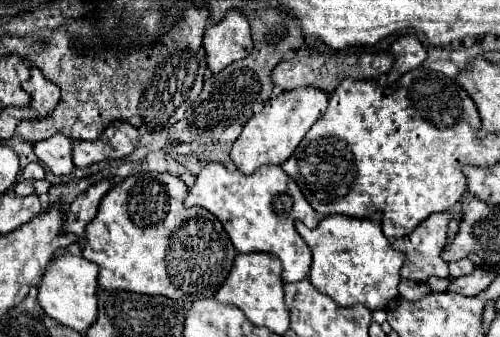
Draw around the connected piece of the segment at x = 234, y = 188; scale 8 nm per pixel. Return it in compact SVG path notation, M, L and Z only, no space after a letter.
M211 162L195 176L195 184L189 188L185 204L201 206L215 214L237 252L267 252L277 256L283 264L285 282L299 282L309 276L311 250L297 234L293 222L301 220L305 226L315 228L319 218L301 194L299 186L281 166L261 166L253 174L245 176L241 170L229 172L223 164Z

